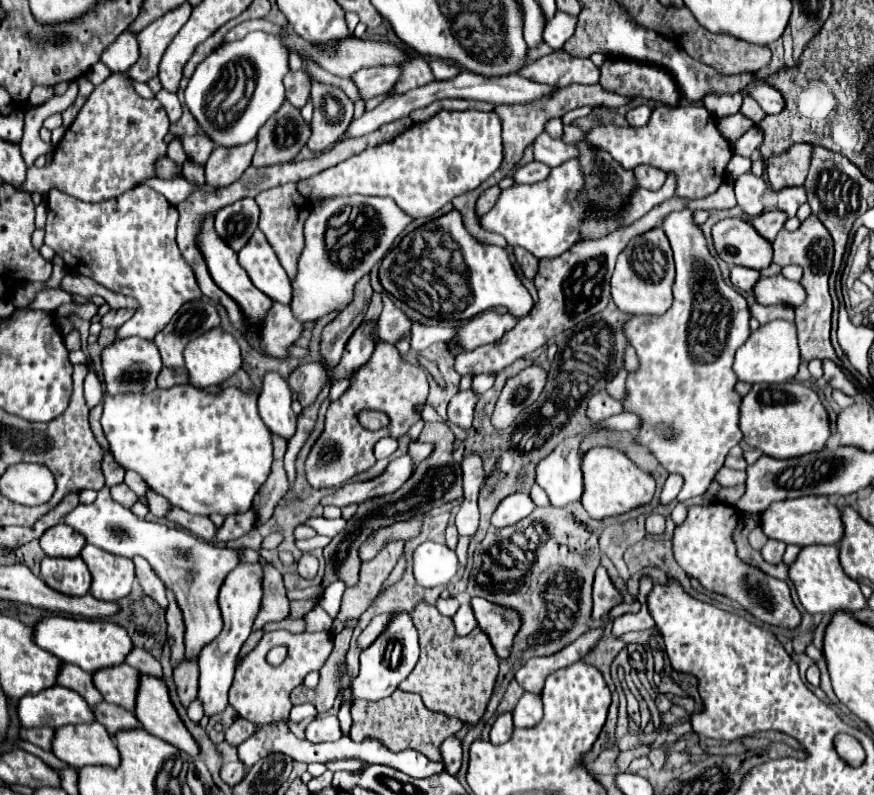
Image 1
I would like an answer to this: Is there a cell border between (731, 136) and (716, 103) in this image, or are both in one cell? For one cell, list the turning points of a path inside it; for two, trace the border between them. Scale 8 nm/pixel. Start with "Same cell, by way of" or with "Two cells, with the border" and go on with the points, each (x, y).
Two cells, with the border (716, 120), (740, 112)

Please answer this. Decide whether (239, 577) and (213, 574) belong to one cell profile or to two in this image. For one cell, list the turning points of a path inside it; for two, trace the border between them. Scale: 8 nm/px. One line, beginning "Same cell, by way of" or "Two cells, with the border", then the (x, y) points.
Two cells, with the border (200, 653), (203, 651), (203, 647), (220, 635), (220, 630), (223, 628), (223, 616), (217, 601), (219, 591), (226, 576), (241, 563)

